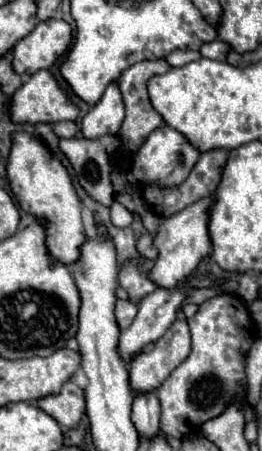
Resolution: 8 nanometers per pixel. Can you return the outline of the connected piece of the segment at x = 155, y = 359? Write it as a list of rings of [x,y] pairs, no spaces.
[[[174,321],[148,353],[136,355],[128,365],[130,387],[136,395],[156,391],[168,373],[176,369],[190,353],[190,333],[186,321]]]

